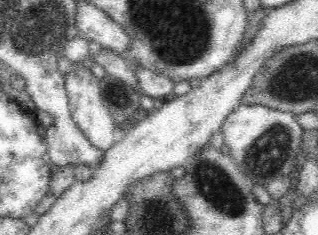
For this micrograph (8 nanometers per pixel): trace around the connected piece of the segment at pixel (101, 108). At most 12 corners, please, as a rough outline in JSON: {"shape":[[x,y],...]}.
{"shape":[[81,67],[65,77],[77,128],[97,149],[119,135],[100,82]]}

